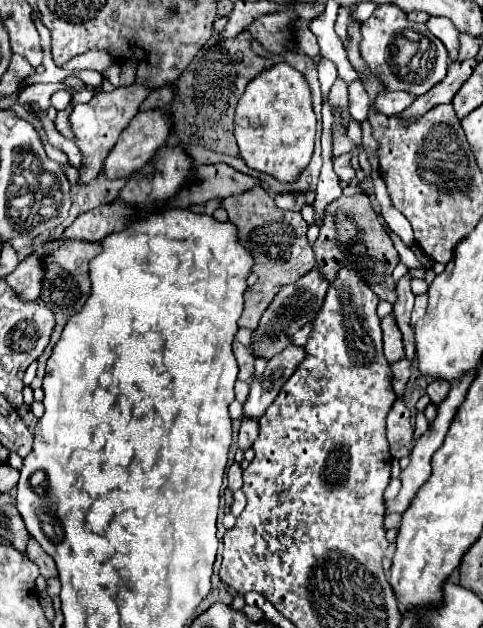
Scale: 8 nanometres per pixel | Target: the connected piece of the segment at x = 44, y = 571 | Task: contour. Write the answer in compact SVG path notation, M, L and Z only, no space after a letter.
M33 538L29 540L27 556L29 556L37 566L39 566L39 574L41 574L45 580L49 580L49 578L57 576L57 568L55 568L53 558L51 558L51 556L47 556L47 554L39 548L39 544L37 544Z

